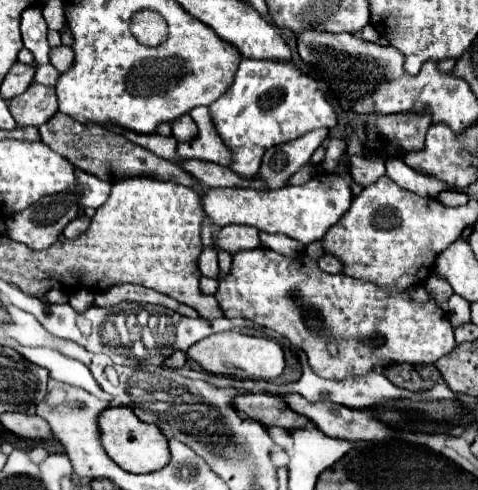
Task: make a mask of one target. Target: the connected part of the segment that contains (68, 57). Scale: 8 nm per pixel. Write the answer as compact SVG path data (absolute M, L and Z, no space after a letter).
M69 46L51 48L51 64L53 64L59 72L67 72L69 66L73 64L73 50L71 50Z

